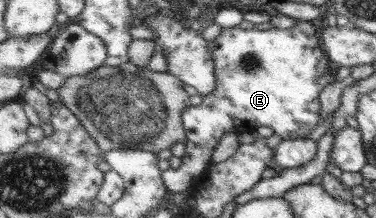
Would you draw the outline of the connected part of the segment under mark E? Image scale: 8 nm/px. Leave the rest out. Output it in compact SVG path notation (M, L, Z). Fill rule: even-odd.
M296 18L296 26L289 29L275 27L268 30L257 28L247 30L238 26L222 28L220 35L208 42L208 49L214 60L216 89L214 93L203 97L201 105L188 106L182 112L181 121L186 134L186 143L184 143L186 148L181 159L182 163L177 169L168 168L161 173L164 185L171 195L191 188L196 179L208 169L212 155L220 149L218 140L226 131L245 132L248 136L252 136L257 127L265 125L274 129L283 140L307 136L320 123L319 98L322 89L336 82L335 75L338 67L328 60L321 42L314 33L312 21Z

